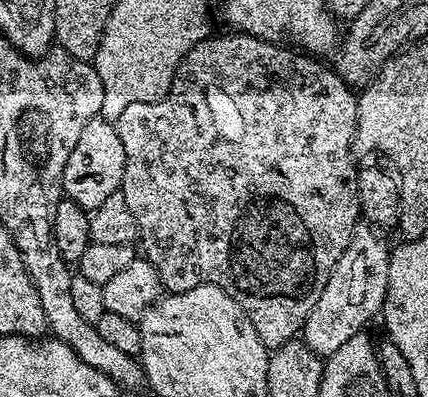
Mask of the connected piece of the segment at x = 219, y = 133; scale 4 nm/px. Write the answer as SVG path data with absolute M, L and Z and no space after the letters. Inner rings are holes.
M228 32L196 42L187 56L177 65L169 91L155 102L136 102L123 108L115 119L119 140L123 140L125 171L121 192L135 218L137 237L144 257L159 272L162 287L170 294L187 292L196 286L211 285L223 288L245 309L261 343L270 351L296 339L305 324L305 317L315 308L319 292L327 284L339 256L347 248L354 230L362 217L357 195L358 167L353 166L357 136L358 95L337 75L336 69L327 67L316 57L298 52L285 44L268 42L250 34Z

